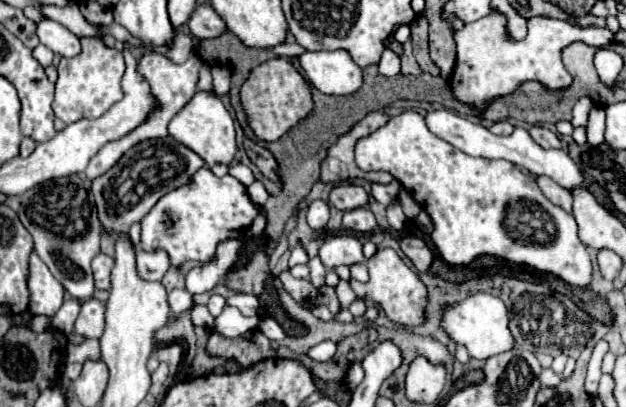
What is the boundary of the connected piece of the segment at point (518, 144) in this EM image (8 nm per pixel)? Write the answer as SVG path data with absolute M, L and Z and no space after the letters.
M438 109L438 111L430 111L426 113L426 125L428 129L438 135L440 139L448 141L450 145L454 145L456 149L472 155L472 157L486 157L486 159L504 159L514 163L516 167L522 167L534 175L544 175L554 179L558 185L562 185L566 191L574 191L576 187L586 189L586 175L582 171L582 167L562 149L544 149L540 147L526 129L516 127L512 135L502 137L502 135L492 135L486 127L472 123L472 119L464 119L452 111L446 109Z

